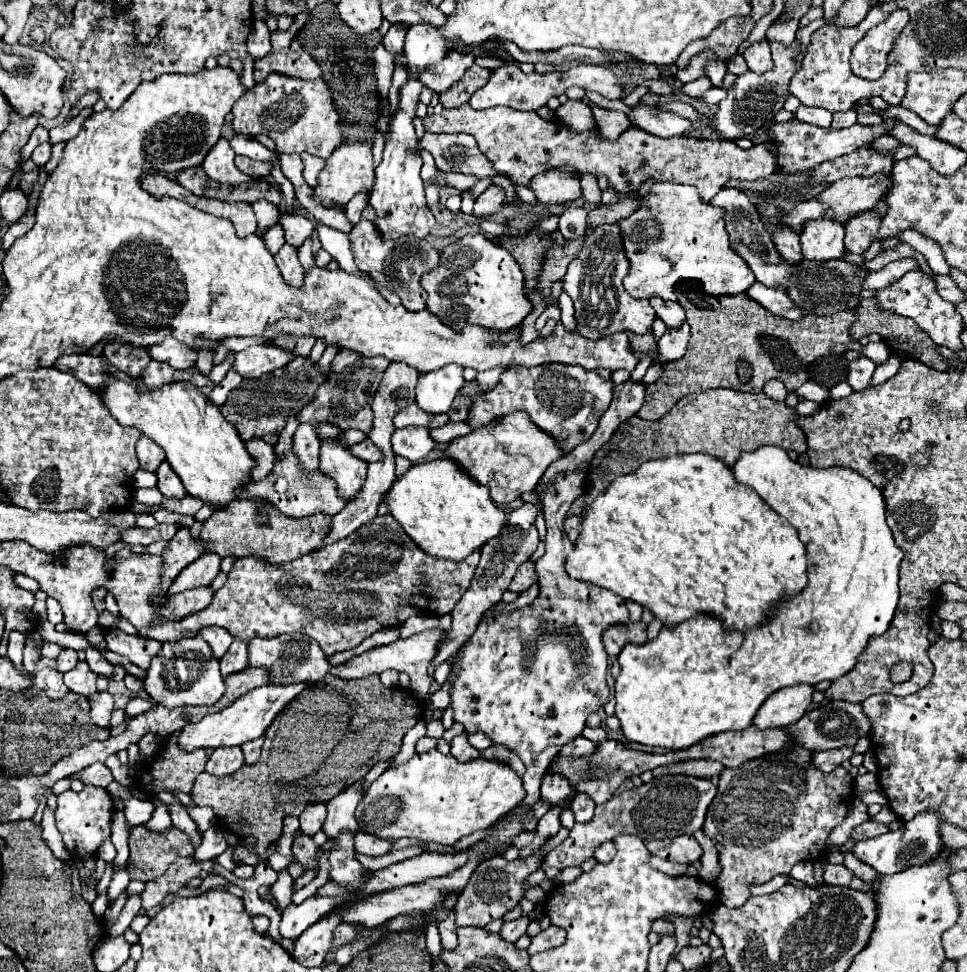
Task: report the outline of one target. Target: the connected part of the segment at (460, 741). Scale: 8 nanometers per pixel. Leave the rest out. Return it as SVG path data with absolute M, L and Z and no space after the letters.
M466 733L454 737L450 745L452 745L452 755L454 755L456 759L460 759L460 761L472 761L472 759L478 759L478 757L480 757L480 755L478 755L478 749L474 749L474 747L468 743Z

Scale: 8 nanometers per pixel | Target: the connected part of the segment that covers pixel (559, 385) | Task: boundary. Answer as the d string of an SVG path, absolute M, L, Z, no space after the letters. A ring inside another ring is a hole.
M548 363L538 367L510 367L502 373L500 381L494 389L482 391L478 381L468 381L460 389L460 395L470 397L472 405L468 407L468 423L472 429L486 425L494 417L502 417L504 413L524 409L530 413L532 421L546 429L554 437L564 441L564 449L568 453L590 439L596 431L600 417L608 409L612 401L612 381L608 369L594 369L584 371L578 365L564 365L564 363Z

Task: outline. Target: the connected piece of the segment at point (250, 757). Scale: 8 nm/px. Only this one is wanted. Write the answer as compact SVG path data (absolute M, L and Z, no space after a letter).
M260 737L260 739L254 739L254 741L242 745L242 751L244 751L244 757L246 757L246 765L256 765L260 761L262 743L264 743L264 739Z

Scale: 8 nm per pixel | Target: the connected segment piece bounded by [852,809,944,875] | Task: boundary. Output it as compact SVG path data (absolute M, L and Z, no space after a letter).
M928 809L924 813L918 813L914 821L904 821L904 825L898 831L884 833L880 837L862 839L854 845L854 853L868 865L872 865L882 875L894 875L914 865L924 865L926 861L932 861L940 855L940 849L944 849L940 827L942 827L942 815L936 809Z

